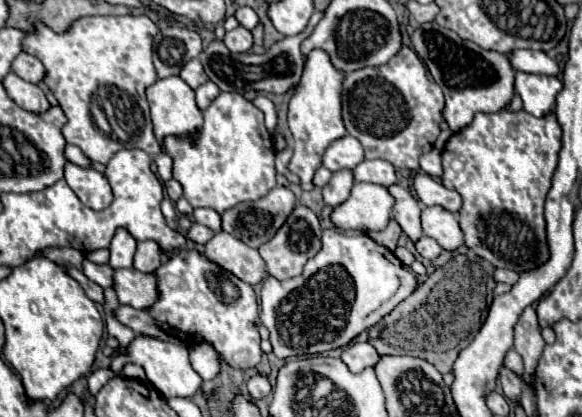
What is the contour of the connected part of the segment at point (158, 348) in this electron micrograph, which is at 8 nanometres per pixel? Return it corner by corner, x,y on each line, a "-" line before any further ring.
137,336
131,346
129,346
129,354
115,354
113,362
111,362
111,372
113,374
121,374
123,366
127,362
135,362
139,364
145,374
147,380
151,382
151,386
163,396
163,398
191,398
203,384
201,376
191,368
189,364
189,350
183,344
171,344
165,340
157,340
157,338
149,338
149,336

